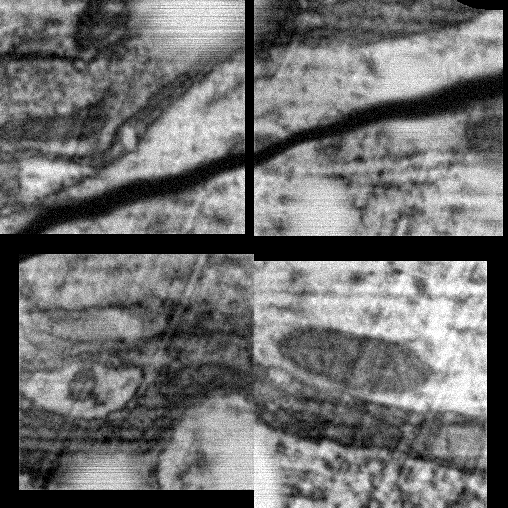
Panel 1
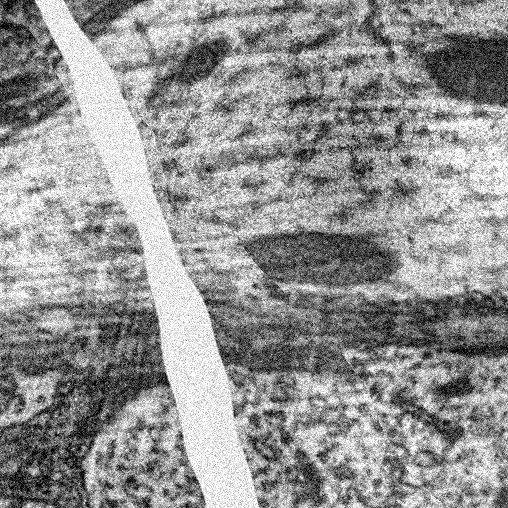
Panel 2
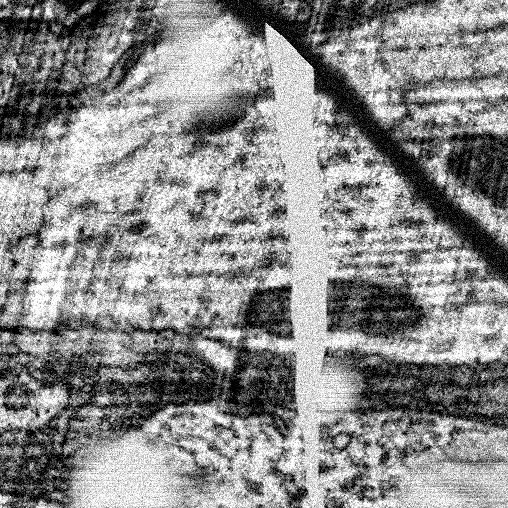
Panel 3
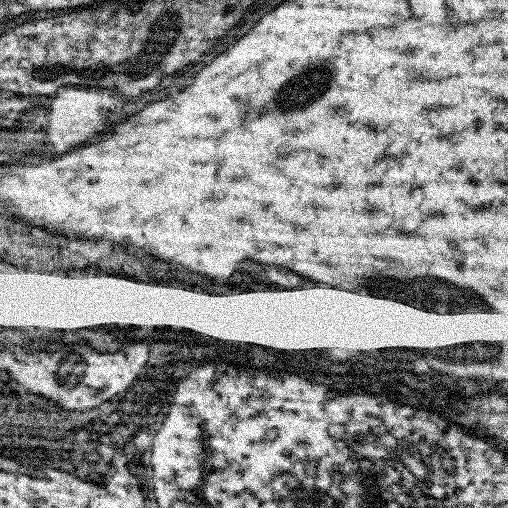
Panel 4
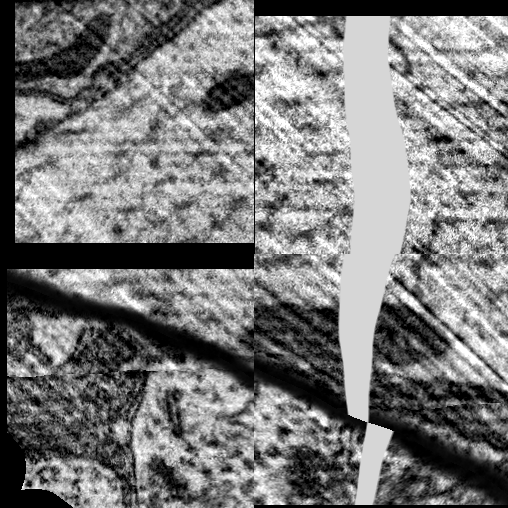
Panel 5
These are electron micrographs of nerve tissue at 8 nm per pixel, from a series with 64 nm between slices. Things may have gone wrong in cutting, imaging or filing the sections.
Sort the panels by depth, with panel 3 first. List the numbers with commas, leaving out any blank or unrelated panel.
3, 2, 1, 5, 4

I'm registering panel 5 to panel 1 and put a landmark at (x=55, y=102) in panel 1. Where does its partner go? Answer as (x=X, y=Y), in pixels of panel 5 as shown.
(x=33, y=45)

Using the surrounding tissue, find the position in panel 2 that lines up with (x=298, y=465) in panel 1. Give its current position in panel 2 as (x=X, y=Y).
(x=307, y=393)

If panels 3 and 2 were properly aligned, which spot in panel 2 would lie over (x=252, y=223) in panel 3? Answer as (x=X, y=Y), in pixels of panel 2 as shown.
(x=208, y=177)

